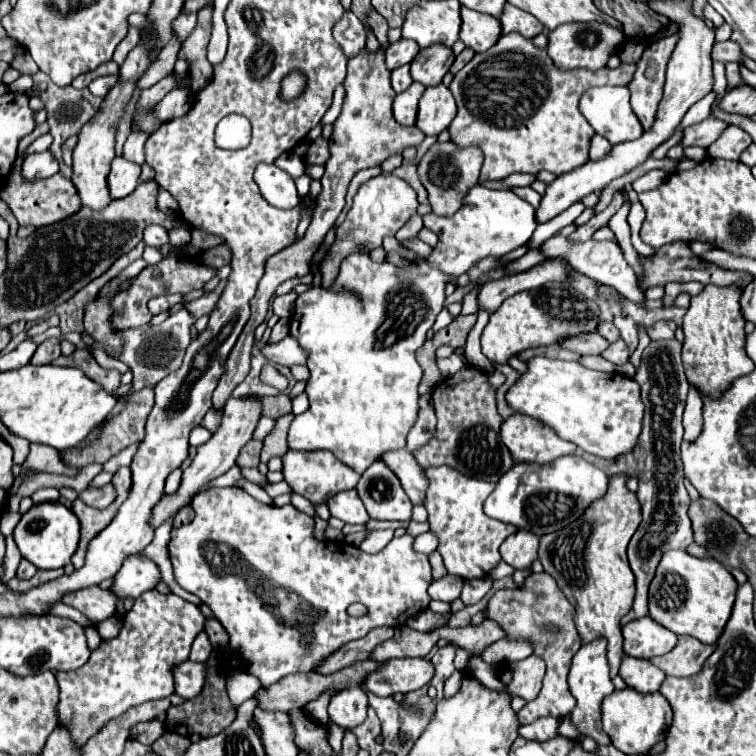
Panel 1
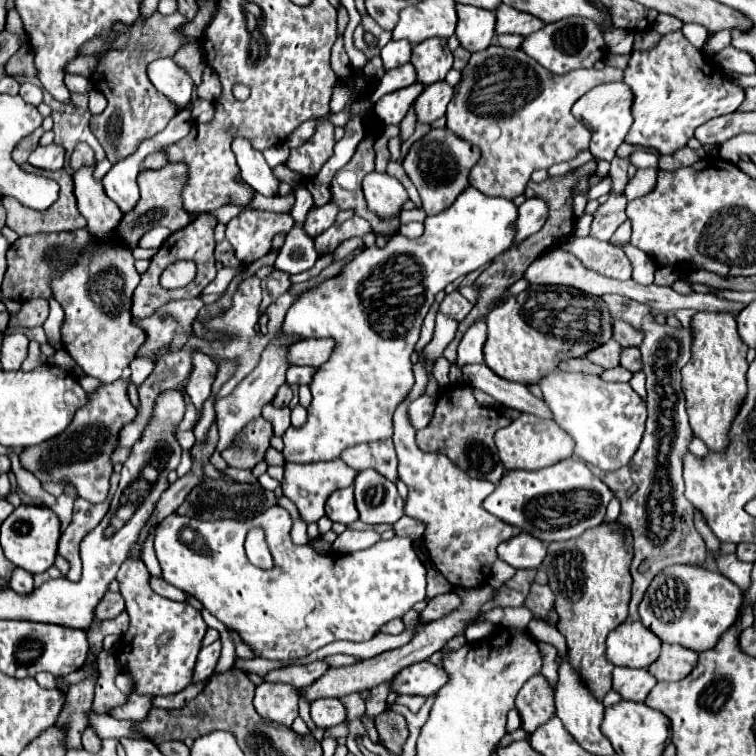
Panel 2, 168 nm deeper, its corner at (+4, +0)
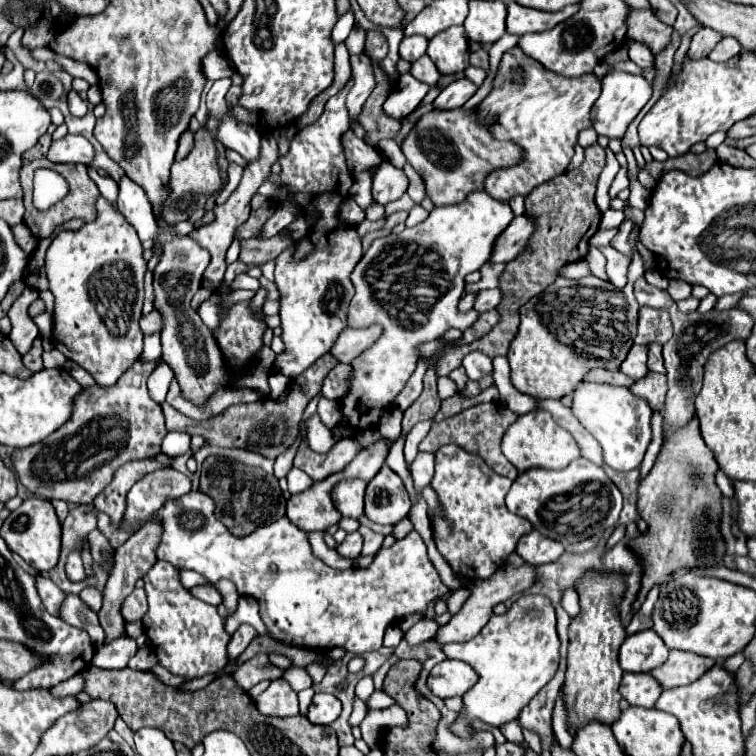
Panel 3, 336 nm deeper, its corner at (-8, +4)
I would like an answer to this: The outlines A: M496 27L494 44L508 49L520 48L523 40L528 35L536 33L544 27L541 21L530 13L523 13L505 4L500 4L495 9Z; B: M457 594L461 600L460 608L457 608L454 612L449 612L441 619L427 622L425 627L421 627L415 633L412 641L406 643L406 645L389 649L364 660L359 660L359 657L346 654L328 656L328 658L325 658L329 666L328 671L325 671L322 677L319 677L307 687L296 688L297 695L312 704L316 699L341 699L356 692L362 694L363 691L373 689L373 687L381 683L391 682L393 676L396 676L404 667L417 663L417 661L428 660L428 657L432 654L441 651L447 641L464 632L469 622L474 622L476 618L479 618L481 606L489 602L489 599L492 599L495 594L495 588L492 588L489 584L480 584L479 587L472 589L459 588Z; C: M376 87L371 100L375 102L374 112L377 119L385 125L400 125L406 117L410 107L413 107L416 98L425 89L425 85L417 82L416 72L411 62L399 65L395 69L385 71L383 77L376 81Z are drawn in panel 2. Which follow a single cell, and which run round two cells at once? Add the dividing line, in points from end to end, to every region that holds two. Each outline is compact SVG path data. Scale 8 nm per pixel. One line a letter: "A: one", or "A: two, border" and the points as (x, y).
A: two, border (495, 36), (497, 34), (512, 33), (520, 34), (524, 37)
B: two, border (359, 660), (348, 665), (329, 667)
C: two, border (416, 82), (414, 81), (407, 86), (387, 92), (375, 102)

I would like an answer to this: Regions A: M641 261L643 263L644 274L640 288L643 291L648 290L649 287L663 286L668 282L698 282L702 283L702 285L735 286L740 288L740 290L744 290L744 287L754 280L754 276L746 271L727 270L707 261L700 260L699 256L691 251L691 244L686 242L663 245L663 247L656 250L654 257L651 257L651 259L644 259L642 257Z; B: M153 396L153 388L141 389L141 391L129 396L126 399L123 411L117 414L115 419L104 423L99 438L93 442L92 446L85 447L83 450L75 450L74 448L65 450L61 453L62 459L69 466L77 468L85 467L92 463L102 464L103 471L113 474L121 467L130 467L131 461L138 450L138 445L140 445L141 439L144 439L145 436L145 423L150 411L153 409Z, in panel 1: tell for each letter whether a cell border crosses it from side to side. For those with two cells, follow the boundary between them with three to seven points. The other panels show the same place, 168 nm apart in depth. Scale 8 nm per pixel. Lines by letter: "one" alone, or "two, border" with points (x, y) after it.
A: one
B: two, border (140, 441), (128, 444), (102, 464)

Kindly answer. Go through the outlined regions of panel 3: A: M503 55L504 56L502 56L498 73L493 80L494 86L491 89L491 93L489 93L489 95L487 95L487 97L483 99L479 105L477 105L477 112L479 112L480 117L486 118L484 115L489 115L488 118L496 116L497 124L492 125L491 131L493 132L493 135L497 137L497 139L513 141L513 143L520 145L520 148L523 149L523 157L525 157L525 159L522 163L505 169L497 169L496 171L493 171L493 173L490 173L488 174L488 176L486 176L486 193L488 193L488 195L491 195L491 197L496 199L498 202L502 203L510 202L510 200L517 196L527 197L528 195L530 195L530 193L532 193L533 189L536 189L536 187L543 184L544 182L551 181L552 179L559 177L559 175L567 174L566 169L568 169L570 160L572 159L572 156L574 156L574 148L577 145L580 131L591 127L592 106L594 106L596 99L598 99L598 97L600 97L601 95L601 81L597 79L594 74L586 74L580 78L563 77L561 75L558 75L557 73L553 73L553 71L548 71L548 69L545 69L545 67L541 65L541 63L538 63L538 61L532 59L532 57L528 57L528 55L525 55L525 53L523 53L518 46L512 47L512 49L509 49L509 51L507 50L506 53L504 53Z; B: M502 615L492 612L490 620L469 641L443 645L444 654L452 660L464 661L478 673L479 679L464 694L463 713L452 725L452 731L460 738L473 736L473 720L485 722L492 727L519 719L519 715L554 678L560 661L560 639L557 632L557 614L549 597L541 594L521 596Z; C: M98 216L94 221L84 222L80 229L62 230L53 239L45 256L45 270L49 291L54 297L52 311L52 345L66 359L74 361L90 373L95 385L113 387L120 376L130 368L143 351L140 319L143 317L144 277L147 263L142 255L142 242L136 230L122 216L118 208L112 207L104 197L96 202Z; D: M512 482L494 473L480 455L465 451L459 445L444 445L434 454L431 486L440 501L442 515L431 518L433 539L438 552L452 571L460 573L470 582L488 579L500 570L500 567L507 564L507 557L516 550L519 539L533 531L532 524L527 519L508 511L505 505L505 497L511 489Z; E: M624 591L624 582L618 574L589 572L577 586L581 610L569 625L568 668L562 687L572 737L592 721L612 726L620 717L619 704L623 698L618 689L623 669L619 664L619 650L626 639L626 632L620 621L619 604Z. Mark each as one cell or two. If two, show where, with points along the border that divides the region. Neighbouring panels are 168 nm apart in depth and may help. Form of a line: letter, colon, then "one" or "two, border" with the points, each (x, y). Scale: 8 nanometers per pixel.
A: one
B: one
C: one
D: one
E: one

